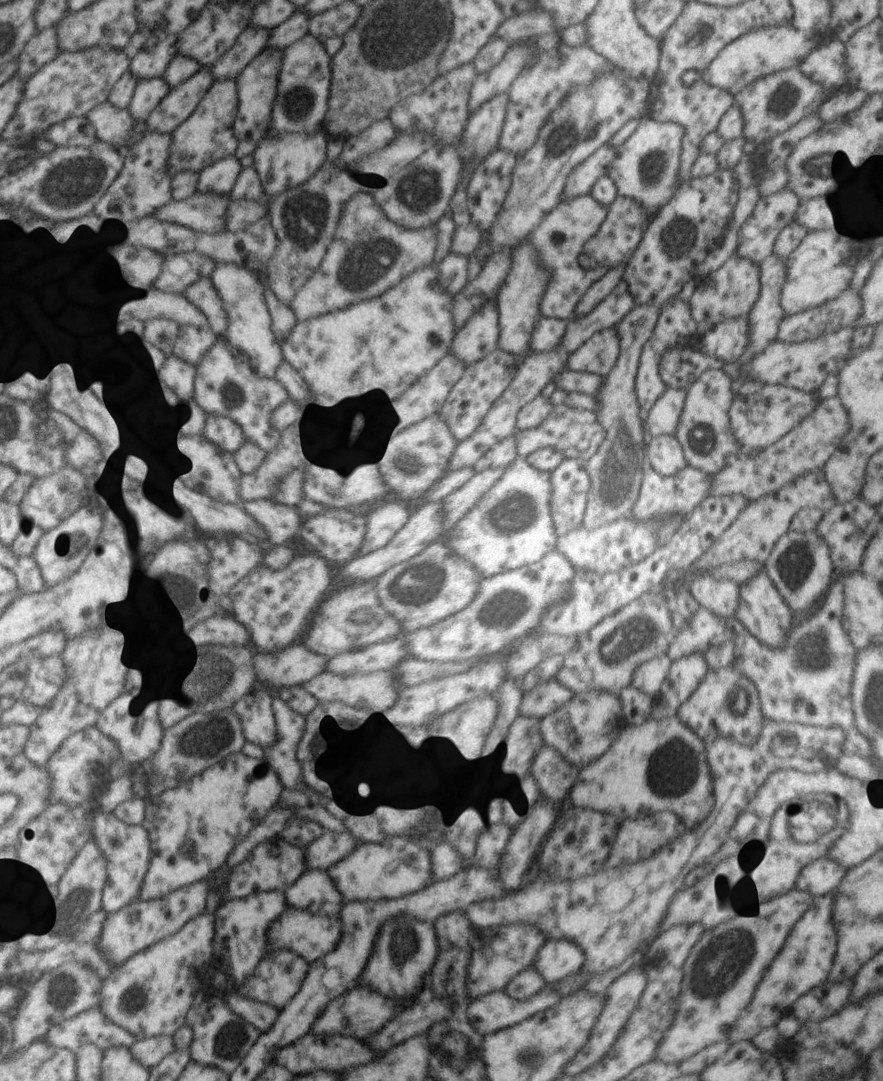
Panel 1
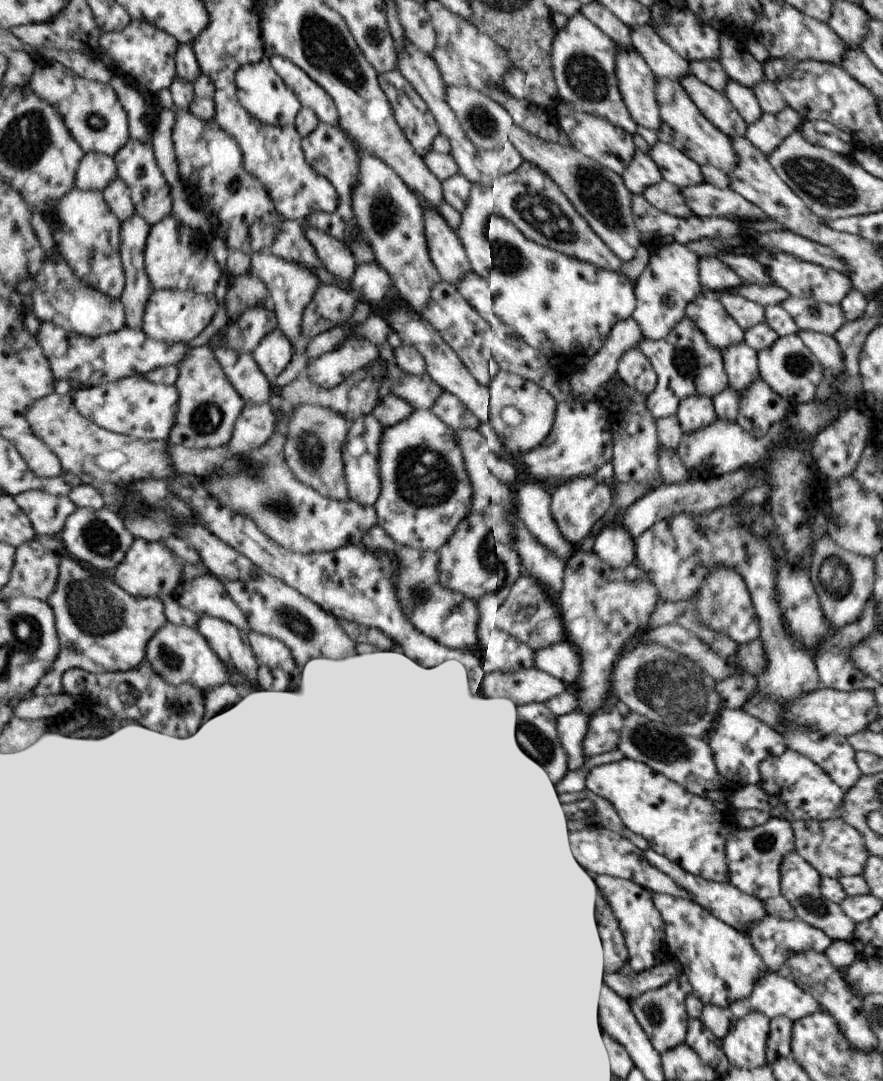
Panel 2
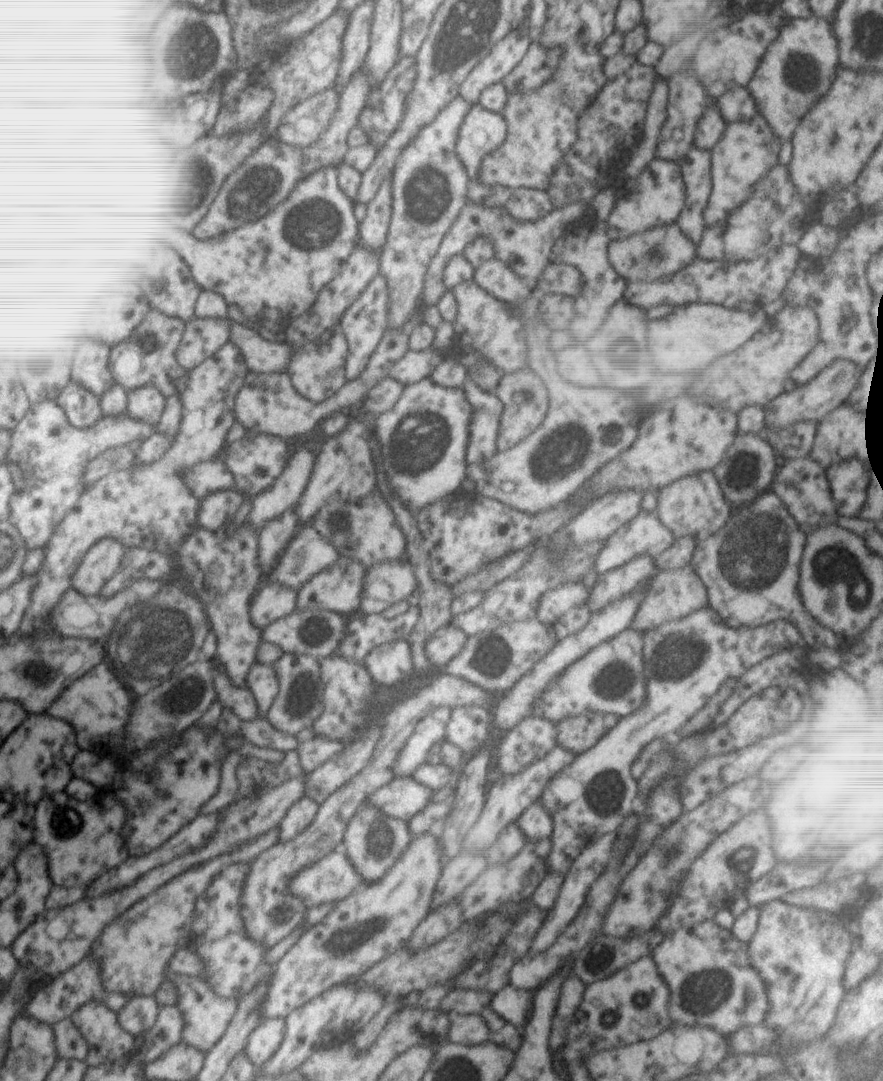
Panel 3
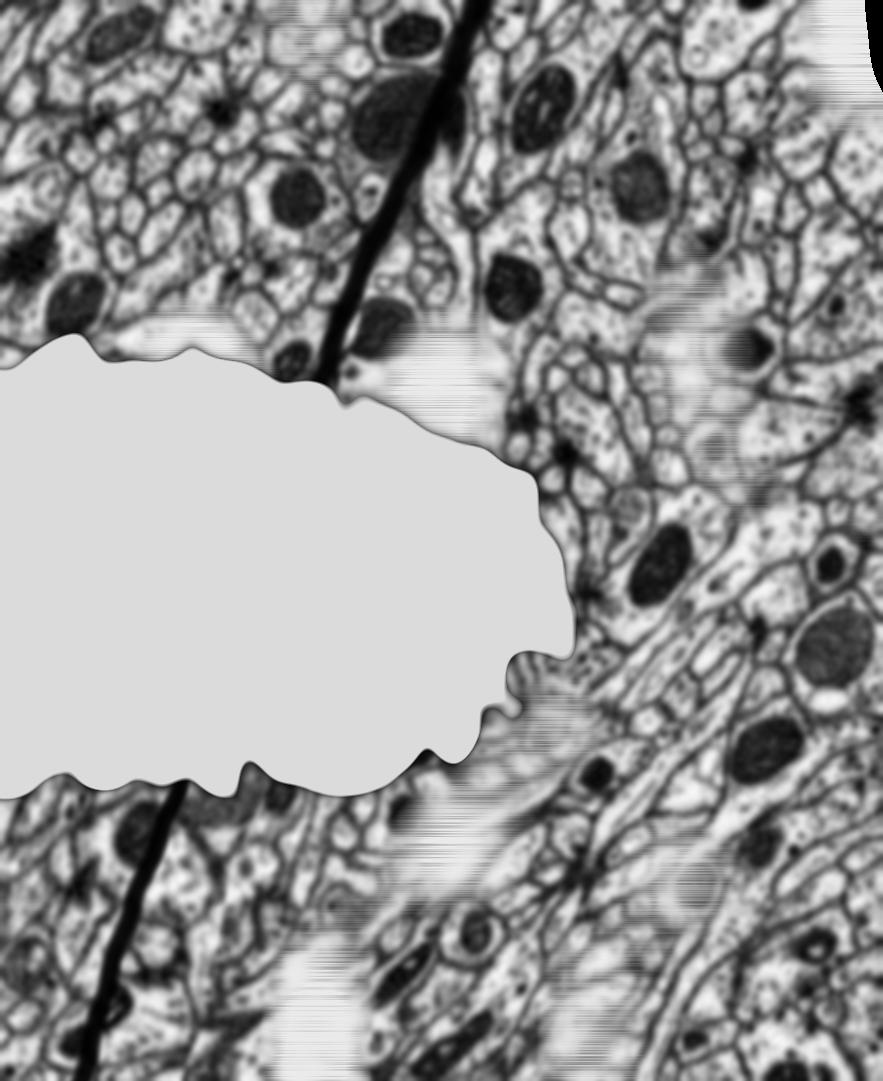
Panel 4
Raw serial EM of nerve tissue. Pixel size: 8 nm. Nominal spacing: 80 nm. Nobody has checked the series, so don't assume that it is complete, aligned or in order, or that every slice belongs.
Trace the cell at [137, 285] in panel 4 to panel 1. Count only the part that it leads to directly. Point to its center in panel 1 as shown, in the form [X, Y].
[208, 135]

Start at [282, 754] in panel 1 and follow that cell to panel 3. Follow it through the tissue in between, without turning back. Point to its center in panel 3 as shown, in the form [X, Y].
[263, 681]

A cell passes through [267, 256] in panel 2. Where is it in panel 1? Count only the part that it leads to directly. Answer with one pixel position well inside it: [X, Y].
[616, 473]

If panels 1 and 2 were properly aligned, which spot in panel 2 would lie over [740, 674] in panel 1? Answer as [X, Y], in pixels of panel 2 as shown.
[167, 634]

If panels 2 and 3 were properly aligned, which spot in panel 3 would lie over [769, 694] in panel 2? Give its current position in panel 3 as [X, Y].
[59, 649]

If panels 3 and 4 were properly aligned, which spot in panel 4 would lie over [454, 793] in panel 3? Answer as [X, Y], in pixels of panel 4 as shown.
[556, 891]

